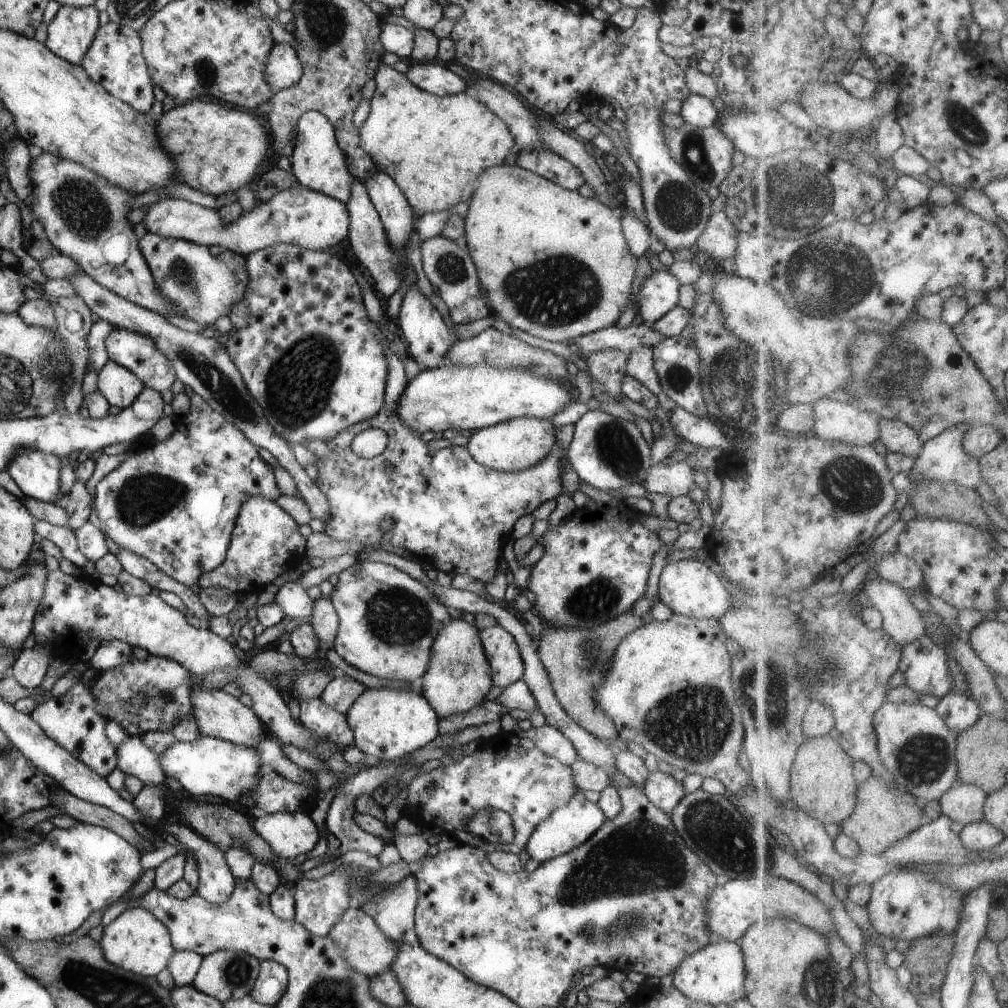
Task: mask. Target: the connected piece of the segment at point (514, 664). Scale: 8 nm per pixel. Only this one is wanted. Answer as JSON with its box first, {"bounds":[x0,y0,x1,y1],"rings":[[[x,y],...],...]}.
{"bounds":[479,624,524,691],"rings":[[[499,624],[482,629],[479,637],[491,668],[495,691],[520,680],[524,663],[514,637]]]}

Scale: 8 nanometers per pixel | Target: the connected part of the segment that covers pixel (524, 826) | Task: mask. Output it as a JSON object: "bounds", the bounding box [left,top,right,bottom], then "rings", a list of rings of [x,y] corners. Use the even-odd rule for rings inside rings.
{"bounds":[401,734,579,854],"rings":[[[513,734],[508,742],[501,743],[496,736],[482,742],[480,748],[469,756],[461,756],[454,759],[448,765],[440,765],[429,773],[417,772],[408,786],[408,797],[405,804],[401,805],[403,816],[410,816],[421,828],[442,828],[444,833],[452,835],[459,843],[464,842],[466,845],[479,848],[485,853],[494,851],[504,851],[507,853],[519,854],[525,849],[526,843],[533,833],[533,830],[541,823],[554,809],[566,806],[574,793],[579,790],[573,777],[573,770],[562,764],[558,759],[544,754],[530,739],[525,736],[520,738]],[[486,807],[502,809],[512,815],[515,828],[514,840],[509,845],[500,843],[491,843],[479,840],[470,833],[465,832],[465,826],[469,818],[474,816],[475,812]]]}

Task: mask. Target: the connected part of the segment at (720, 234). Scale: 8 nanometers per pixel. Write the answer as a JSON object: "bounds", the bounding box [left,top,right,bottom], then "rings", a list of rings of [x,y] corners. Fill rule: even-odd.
{"bounds":[695,211,737,264],"rings":[[[714,211],[698,237],[695,250],[730,264],[737,249],[737,233],[737,228],[725,211]]]}

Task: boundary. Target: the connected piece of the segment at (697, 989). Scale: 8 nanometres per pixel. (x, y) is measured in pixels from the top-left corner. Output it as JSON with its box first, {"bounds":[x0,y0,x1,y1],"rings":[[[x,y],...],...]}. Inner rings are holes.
{"bounds":[672,937,745,1005],"rings":[[[722,937],[694,954],[687,956],[672,973],[675,989],[685,994],[689,999],[703,1003],[721,1005],[745,999],[745,960],[741,944]]]}

